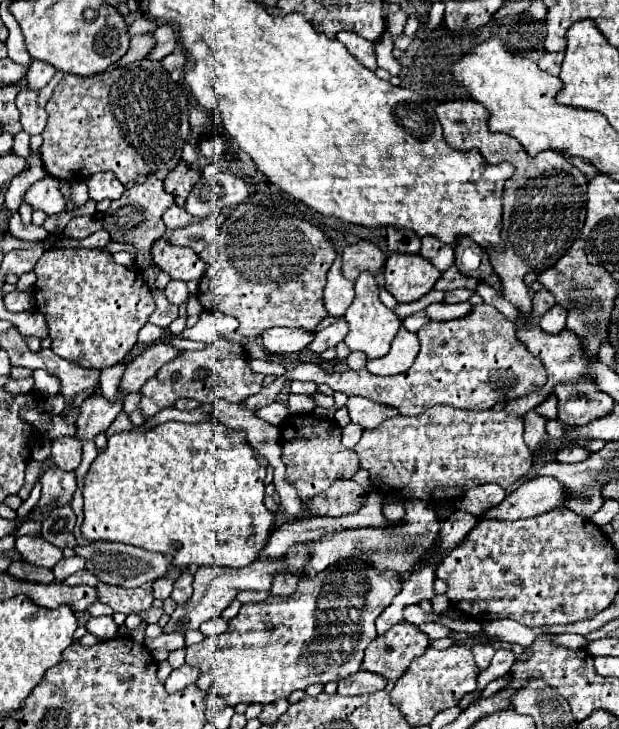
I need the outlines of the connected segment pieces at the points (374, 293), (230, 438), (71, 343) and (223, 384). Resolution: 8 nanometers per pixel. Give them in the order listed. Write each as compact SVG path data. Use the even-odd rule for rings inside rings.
M362 272L358 276L358 280L356 280L356 296L354 296L352 304L348 306L348 310L344 314L344 318L346 318L348 326L350 326L350 332L344 338L346 346L350 350L364 352L368 358L382 358L382 356L386 356L388 350L390 350L390 344L392 344L392 340L394 340L394 336L396 336L398 328L400 328L400 318L390 308L386 308L380 302L378 292L380 292L380 288L376 284L374 274L372 272Z
M218 420L198 422L198 424L166 422L166 424L158 424L158 426L154 426L150 430L142 430L142 432L134 432L134 430L120 432L120 434L114 434L108 438L106 448L102 452L98 452L96 460L92 462L90 470L84 476L84 488L82 488L84 522L82 522L80 530L82 530L82 536L90 538L90 540L122 542L122 544L132 544L132 546L144 548L148 552L170 554L174 558L172 564L178 568L186 568L190 564L244 568L256 560L256 556L260 554L260 548L264 546L264 540L268 538L268 532L272 532L272 524L274 524L274 516L264 506L264 476L266 476L266 470L256 462L252 448L248 448L248 442L244 440L244 434L224 428Z
M54 248L54 250L46 250L42 254L42 258L36 262L36 268L34 268L34 274L36 274L36 308L38 312L44 314L46 318L46 324L48 324L48 330L50 330L50 338L52 338L52 352L58 354L60 358L68 360L68 362L74 362L78 366L84 366L84 368L110 368L118 362L124 360L124 356L132 350L132 346L136 344L136 338L138 338L138 330L148 322L148 316L154 312L154 300L150 296L150 288L142 276L142 272L138 270L132 270L132 268L126 268L126 266L120 266L112 260L112 254L108 250L102 250L102 248Z
M212 344L204 350L186 350L172 362L166 362L160 372L142 386L140 408L144 416L154 416L164 408L174 406L178 398L194 398L202 404L214 404L220 398L228 402L244 402L248 396L262 390L262 380L262 374L248 368L248 354L240 344Z

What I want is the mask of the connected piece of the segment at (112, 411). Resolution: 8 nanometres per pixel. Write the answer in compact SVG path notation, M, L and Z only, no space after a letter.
M118 390L116 400L102 398L100 394L90 396L82 406L80 406L80 418L76 422L76 438L80 440L92 440L98 432L104 432L114 418L122 412L122 402L124 402L126 392Z

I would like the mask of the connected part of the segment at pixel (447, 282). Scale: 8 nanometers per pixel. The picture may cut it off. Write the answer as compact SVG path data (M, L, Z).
M450 266L446 272L442 272L440 280L436 282L436 288L438 290L454 290L454 288L472 288L472 290L476 290L476 284L478 284L476 278L464 276L456 266Z

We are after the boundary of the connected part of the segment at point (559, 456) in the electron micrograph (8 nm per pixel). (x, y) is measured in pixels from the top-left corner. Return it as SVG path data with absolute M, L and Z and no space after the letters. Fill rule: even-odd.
M568 446L568 448L562 448L560 452L556 452L556 460L558 462L582 462L582 460L588 460L590 458L590 450L586 450L584 446Z

